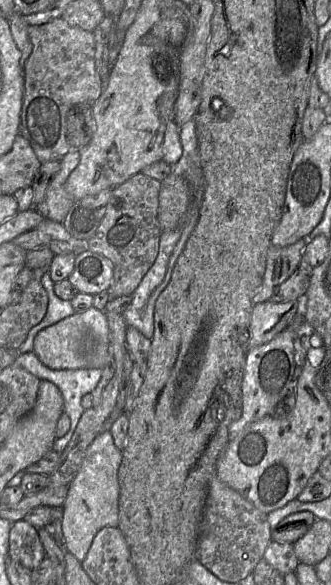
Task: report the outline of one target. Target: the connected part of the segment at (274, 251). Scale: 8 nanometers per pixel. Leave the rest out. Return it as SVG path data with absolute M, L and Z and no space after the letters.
M300 239L287 247L270 245L260 289L253 297L253 305L269 301L276 289L299 267L307 239Z

